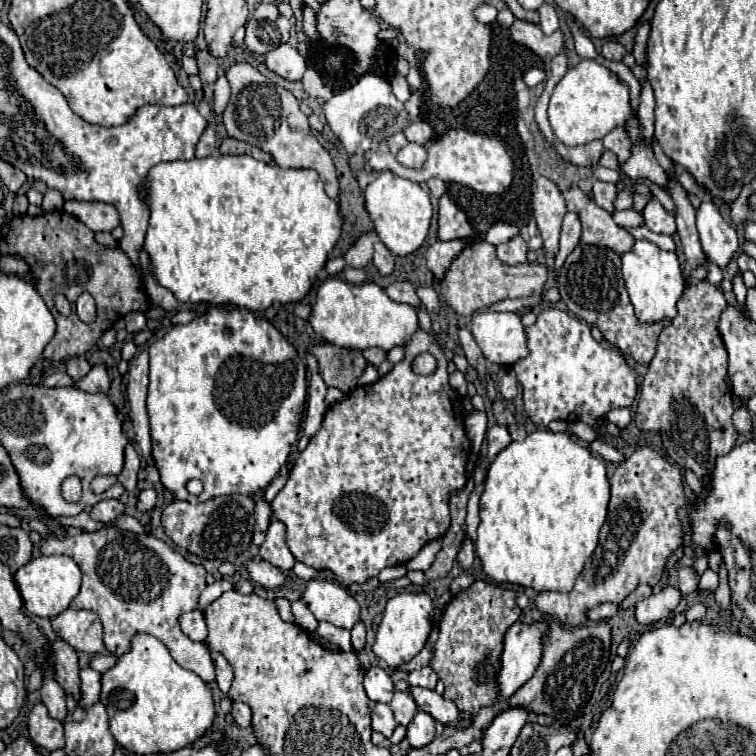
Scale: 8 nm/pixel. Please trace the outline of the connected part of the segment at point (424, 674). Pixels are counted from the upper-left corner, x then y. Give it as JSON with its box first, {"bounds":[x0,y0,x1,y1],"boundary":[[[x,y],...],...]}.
{"bounds":[408,666,438,690],"boundary":[[[426,666],[422,670],[410,672],[408,682],[410,682],[410,686],[422,686],[422,688],[430,688],[432,690],[436,686],[436,682],[438,682],[438,676],[430,666]]]}

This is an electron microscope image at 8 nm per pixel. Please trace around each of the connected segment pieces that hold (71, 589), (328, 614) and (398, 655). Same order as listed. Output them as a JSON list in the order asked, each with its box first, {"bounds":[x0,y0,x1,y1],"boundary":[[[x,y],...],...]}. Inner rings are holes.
[{"bounds":[14,556,80,618],"boundary":[[[38,556],[14,572],[24,608],[40,618],[54,618],[68,608],[70,600],[80,590],[80,568],[70,556]]]},{"bounds":[302,578,360,628],"boundary":[[[314,578],[308,582],[302,602],[318,622],[330,622],[338,628],[352,628],[360,618],[358,602],[336,582]]]},{"bounds":[372,592,434,670],"boundary":[[[404,592],[404,594],[390,598],[384,608],[382,622],[378,624],[378,630],[376,630],[376,640],[372,646],[374,654],[380,660],[384,660],[390,670],[396,670],[402,664],[410,662],[424,648],[428,640],[428,634],[432,630],[432,614],[434,614],[434,608],[432,608],[432,600],[428,598],[428,594]]]}]

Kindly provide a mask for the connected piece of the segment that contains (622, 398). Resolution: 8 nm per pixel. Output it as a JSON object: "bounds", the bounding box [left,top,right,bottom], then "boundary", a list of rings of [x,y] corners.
{"bounds":[512,308,638,438],"boundary":[[[542,308],[538,312],[538,318],[532,326],[526,328],[526,346],[528,356],[520,358],[512,368],[518,376],[518,382],[522,384],[524,394],[524,410],[528,418],[536,426],[548,426],[552,420],[564,420],[564,422],[584,422],[590,428],[598,430],[600,438],[612,438],[608,432],[604,432],[604,420],[606,414],[614,408],[628,408],[636,396],[638,384],[636,384],[636,370],[626,362],[620,350],[598,344],[592,334],[590,326],[584,320],[578,320],[576,316],[566,314],[560,308]]]}

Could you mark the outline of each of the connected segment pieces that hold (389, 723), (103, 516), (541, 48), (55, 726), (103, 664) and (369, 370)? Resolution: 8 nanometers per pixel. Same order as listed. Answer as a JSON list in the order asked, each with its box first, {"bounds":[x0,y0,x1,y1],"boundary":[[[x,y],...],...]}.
[{"bounds":[372,702,396,738],"boundary":[[[378,702],[378,704],[374,706],[374,710],[372,710],[372,730],[384,734],[386,738],[390,738],[392,732],[394,732],[394,728],[396,728],[396,720],[394,720],[394,716],[392,716],[390,706]]]},{"bounds":[90,500,124,524],"boundary":[[[100,500],[90,510],[90,518],[104,524],[114,524],[122,514],[124,514],[124,504],[120,500]]]},{"bounds":[510,20,564,60],"boundary":[[[514,20],[510,26],[510,36],[514,42],[528,46],[536,56],[542,60],[550,60],[556,54],[564,52],[564,34],[562,30],[556,30],[554,34],[546,36],[538,24],[524,22],[524,20]]]},{"bounds":[28,704,64,750],"boundary":[[[36,704],[28,714],[28,732],[34,744],[44,750],[58,750],[64,746],[64,726],[48,716],[44,704]]]},{"bounds":[88,654,116,672],"boundary":[[[100,654],[100,656],[94,656],[88,666],[92,670],[96,670],[96,672],[104,672],[104,670],[112,668],[114,662],[116,662],[116,656],[112,656],[112,654]]]},{"bounds":[358,364,380,386],"boundary":[[[368,364],[368,366],[366,366],[366,370],[364,370],[364,374],[358,378],[358,384],[360,384],[360,386],[374,384],[378,378],[380,378],[380,374],[378,374],[378,368],[376,368],[374,364]]]}]

